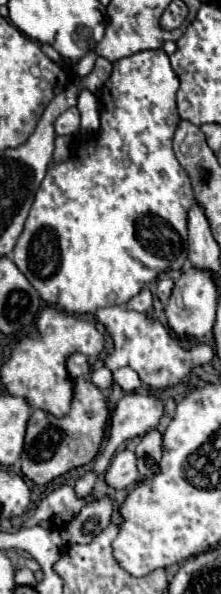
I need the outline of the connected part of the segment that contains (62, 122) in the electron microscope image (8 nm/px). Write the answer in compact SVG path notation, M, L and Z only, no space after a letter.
M69 107L65 113L61 113L57 117L55 133L57 135L75 135L75 133L79 133L79 111L77 111L77 107Z

